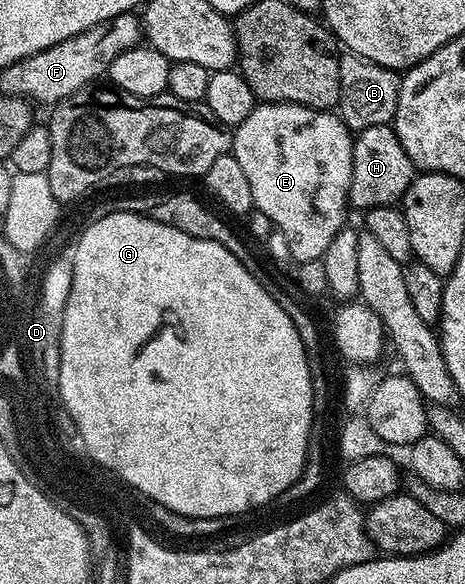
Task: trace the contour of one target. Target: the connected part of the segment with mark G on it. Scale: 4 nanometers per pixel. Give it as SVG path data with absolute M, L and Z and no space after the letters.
M112 209L109 210L109 217L104 223L94 224L92 231L79 232L76 252L71 252L70 255L73 265L72 303L66 310L68 324L66 324L66 345L62 355L61 374L63 397L68 399L68 407L72 414L76 415L78 427L84 431L84 439L89 439L92 446L92 455L102 457L103 463L108 463L108 467L116 467L116 471L120 471L120 475L124 475L127 479L132 479L132 484L136 487L144 487L144 491L156 495L156 499L164 499L164 503L168 503L168 507L180 507L180 511L192 511L192 518L195 521L220 521L223 515L240 515L243 511L252 511L255 507L264 507L268 502L276 501L284 490L290 489L298 481L299 475L303 473L304 462L307 459L307 434L310 433L311 423L314 420L312 413L312 374L308 364L308 350L305 349L302 337L298 333L294 321L290 321L286 309L282 309L282 305L278 305L278 301L274 301L271 290L267 286L264 288L259 283L261 280L250 274L242 265L242 261L238 261L238 257L234 257L234 253L230 253L230 249L226 249L209 239L190 237L170 225L160 223L147 214L144 215L135 215L132 211Z

